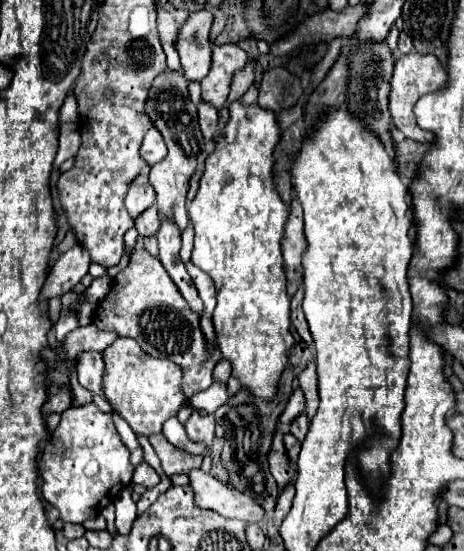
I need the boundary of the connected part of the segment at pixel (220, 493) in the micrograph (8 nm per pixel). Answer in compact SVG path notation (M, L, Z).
M199 468L189 472L189 486L193 490L197 508L213 510L225 518L239 518L247 522L259 522L265 516L263 508L259 508L251 496Z

